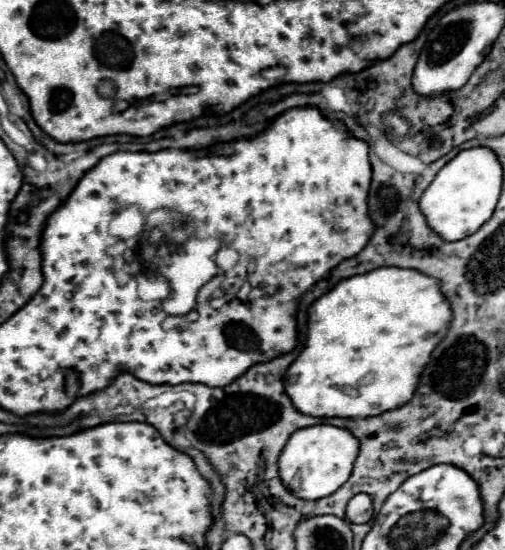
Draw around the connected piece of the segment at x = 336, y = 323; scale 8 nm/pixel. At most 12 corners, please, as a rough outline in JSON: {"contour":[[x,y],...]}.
{"contour":[[379,267],[309,307],[305,415],[409,403],[451,323],[441,281]]}

